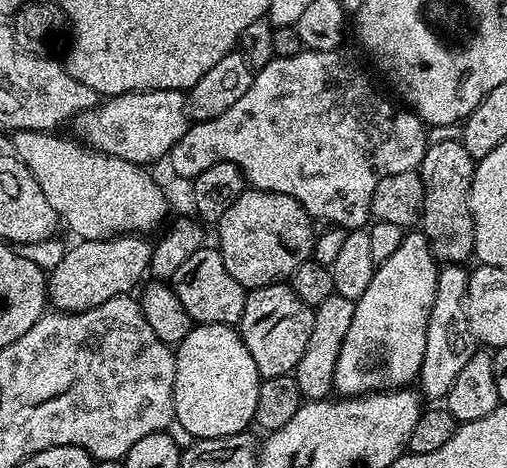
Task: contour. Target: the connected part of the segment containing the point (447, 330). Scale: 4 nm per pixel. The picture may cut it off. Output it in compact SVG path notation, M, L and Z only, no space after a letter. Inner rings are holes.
M446 264L439 269L436 296L428 316L428 332L424 340L424 360L420 364L416 379L417 389L423 399L445 399L452 384L456 384L456 376L460 376L464 364L468 364L468 360L472 360L474 355L476 339L470 330L465 303L470 273L471 271L462 264Z

